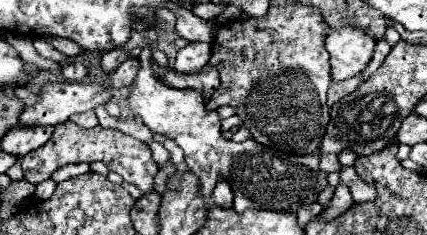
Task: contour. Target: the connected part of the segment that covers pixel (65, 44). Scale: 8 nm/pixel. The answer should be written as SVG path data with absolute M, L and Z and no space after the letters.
M48 37L46 38L48 43L50 43L56 50L61 53L66 54L67 56L76 56L80 53L85 52L77 44L72 42L67 38L60 37Z

